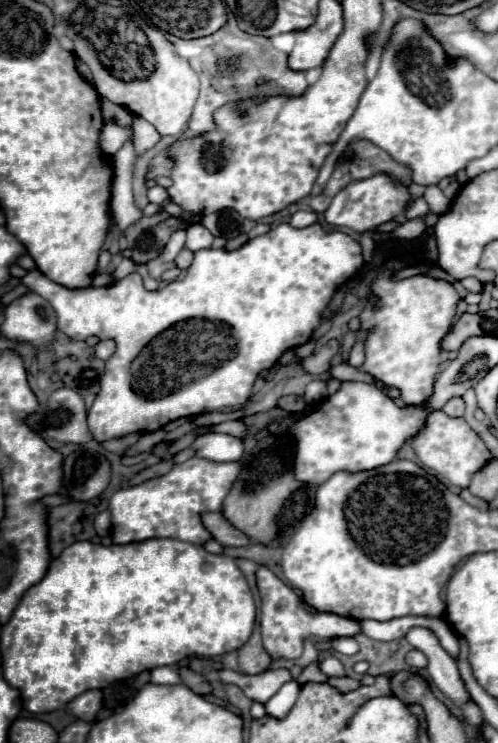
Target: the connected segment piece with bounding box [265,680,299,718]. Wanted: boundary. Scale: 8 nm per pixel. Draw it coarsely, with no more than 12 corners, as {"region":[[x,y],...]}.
{"region":[[291,680],[265,704],[271,716],[283,718],[299,696]]}

